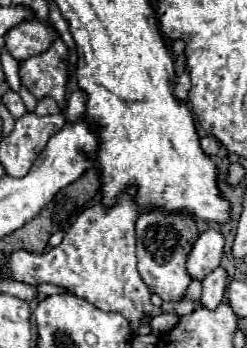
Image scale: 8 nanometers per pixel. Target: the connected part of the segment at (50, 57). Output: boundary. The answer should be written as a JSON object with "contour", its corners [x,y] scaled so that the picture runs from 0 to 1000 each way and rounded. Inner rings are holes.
{"contour":[[[227,112],[186,152],[105,170],[81,187],[81,227],[146,284],[202,273],[251,307],[275,239],[275,135],[259,118]]]}

